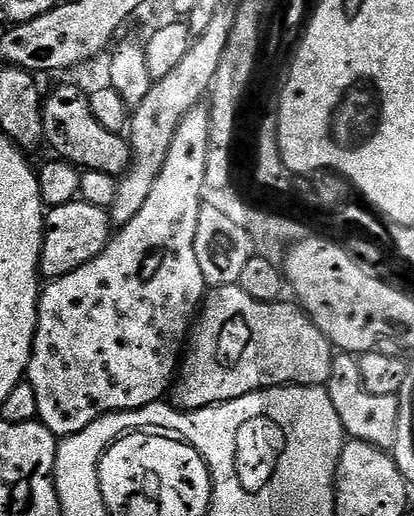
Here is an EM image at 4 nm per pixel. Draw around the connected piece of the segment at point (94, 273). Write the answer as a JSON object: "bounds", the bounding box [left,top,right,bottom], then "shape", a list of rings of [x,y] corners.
{"bounds":[25,106,211,438],"shape":[[[207,106],[191,108],[189,114],[185,114],[185,118],[181,118],[181,126],[177,126],[177,134],[173,134],[173,143],[169,145],[169,154],[165,154],[165,166],[161,170],[161,174],[157,174],[157,182],[153,182],[153,191],[149,194],[149,199],[145,201],[145,206],[141,206],[137,218],[133,218],[133,222],[122,225],[112,235],[106,250],[97,258],[93,258],[93,262],[73,270],[73,274],[65,274],[61,278],[50,281],[42,289],[39,298],[39,317],[37,318],[35,341],[25,380],[26,383],[33,386],[33,394],[37,394],[38,423],[44,424],[56,438],[77,434],[81,430],[85,430],[85,426],[89,426],[95,420],[100,420],[102,416],[107,416],[110,412],[132,412],[134,408],[144,408],[150,404],[160,403],[168,395],[177,375],[177,369],[180,367],[181,357],[184,355],[193,321],[205,299],[201,266],[197,266],[195,235],[197,234],[199,210],[205,200],[203,197],[203,192],[205,193],[207,188],[205,166],[209,166],[210,149],[211,109]]]}

